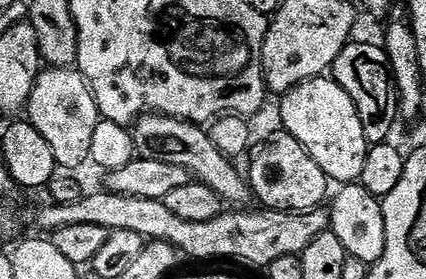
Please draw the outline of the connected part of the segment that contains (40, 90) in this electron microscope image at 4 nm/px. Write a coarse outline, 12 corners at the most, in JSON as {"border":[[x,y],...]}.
{"border":[[73,67],[39,72],[24,112],[59,169],[89,161],[100,117]]}

